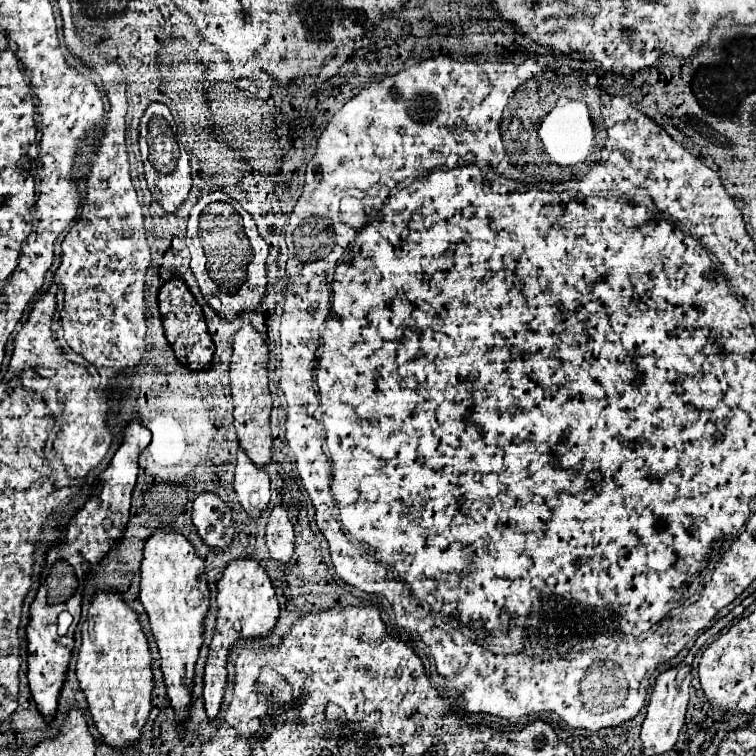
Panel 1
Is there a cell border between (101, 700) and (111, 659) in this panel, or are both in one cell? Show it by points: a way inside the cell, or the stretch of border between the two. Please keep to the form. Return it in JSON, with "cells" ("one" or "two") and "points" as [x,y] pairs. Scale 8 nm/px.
{"cells":"one","points":[[105,680]]}

